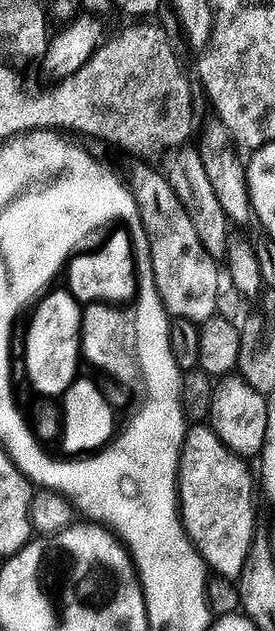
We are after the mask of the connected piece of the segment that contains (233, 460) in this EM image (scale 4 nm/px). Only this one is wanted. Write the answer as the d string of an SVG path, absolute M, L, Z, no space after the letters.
M188 427L184 438L183 449L180 450L178 472L178 509L183 529L191 540L191 547L199 553L204 565L212 573L215 572L223 580L238 581L251 555L255 542L255 490L257 494L257 480L251 477L247 469L248 461L230 452L222 445L218 436L210 427Z

